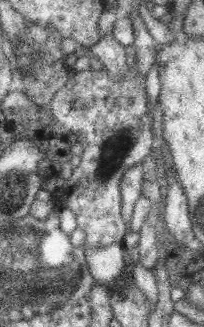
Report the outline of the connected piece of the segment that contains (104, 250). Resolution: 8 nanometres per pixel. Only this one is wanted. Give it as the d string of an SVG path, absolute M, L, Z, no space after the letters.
M116 242L106 247L96 247L96 249L84 246L85 259L94 281L108 284L123 272L126 265L122 256L124 248L123 242Z

